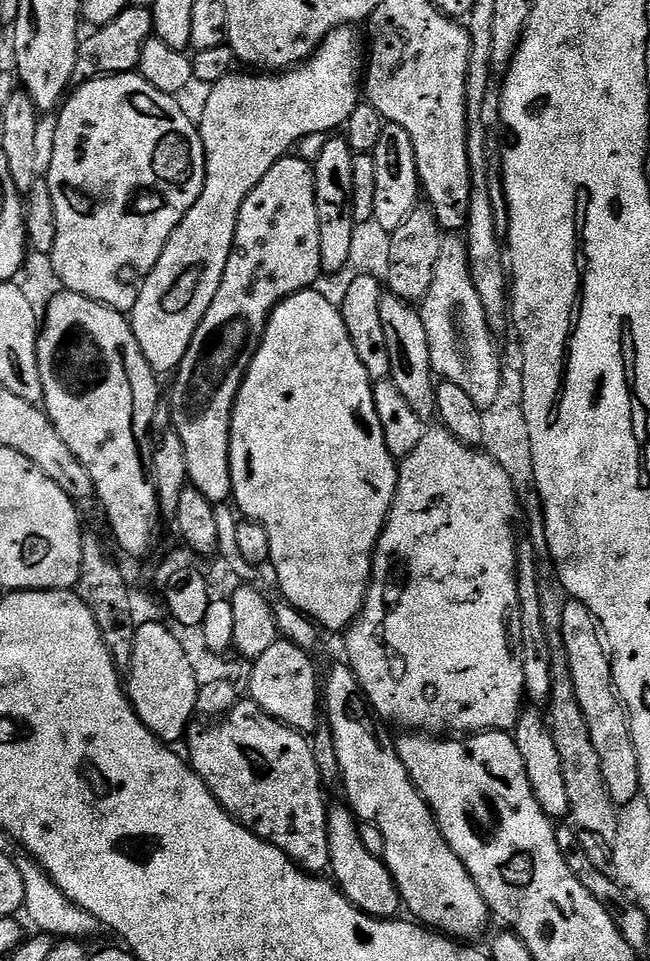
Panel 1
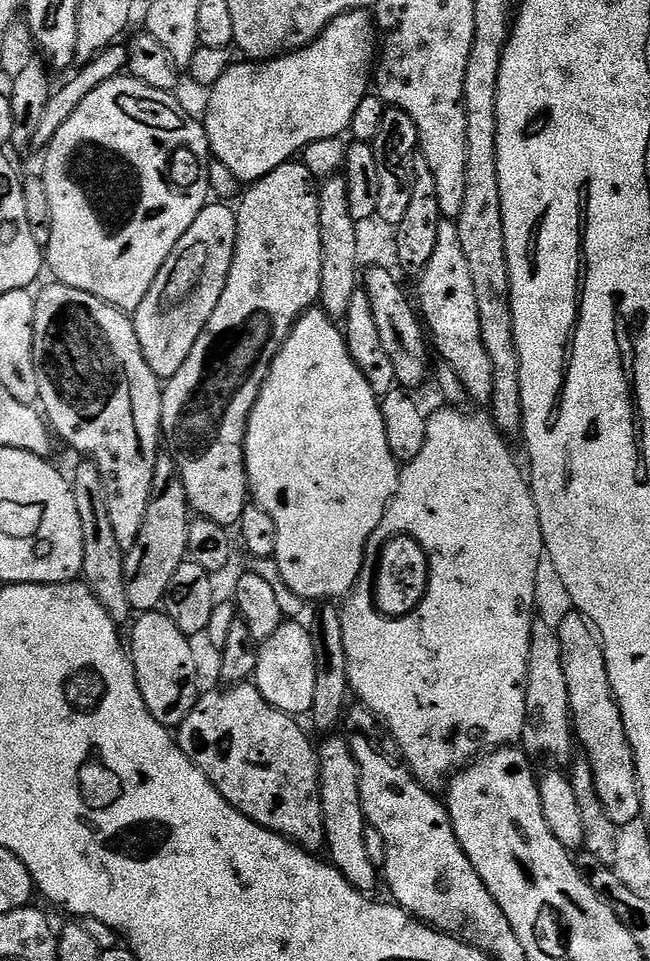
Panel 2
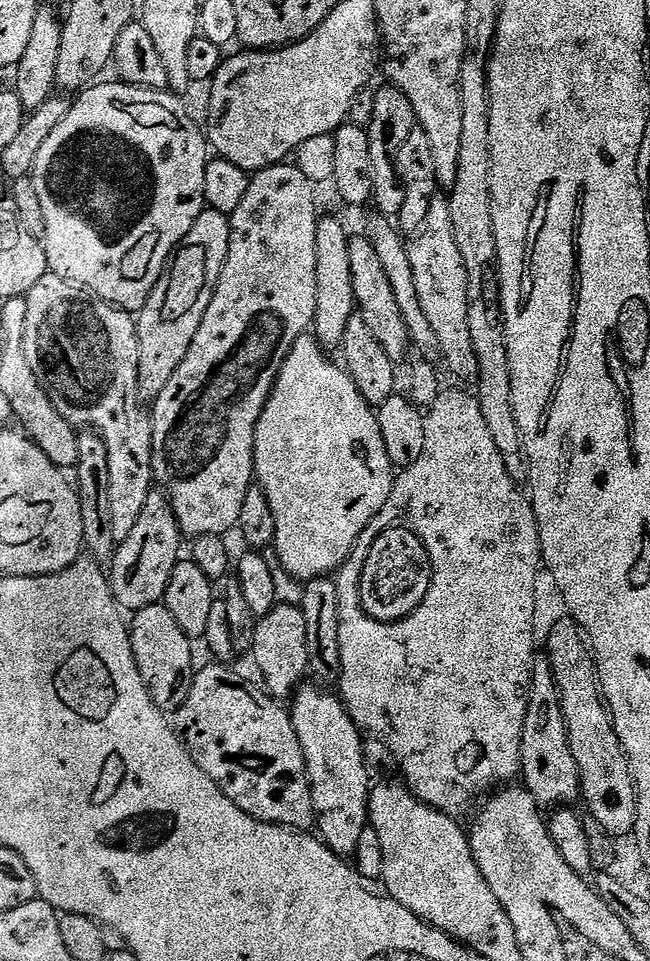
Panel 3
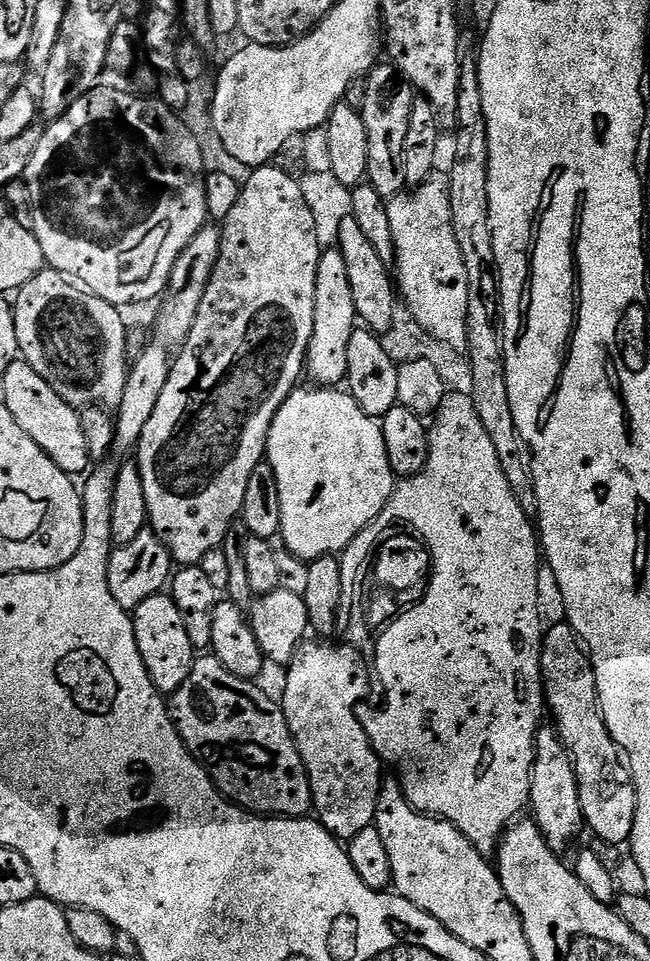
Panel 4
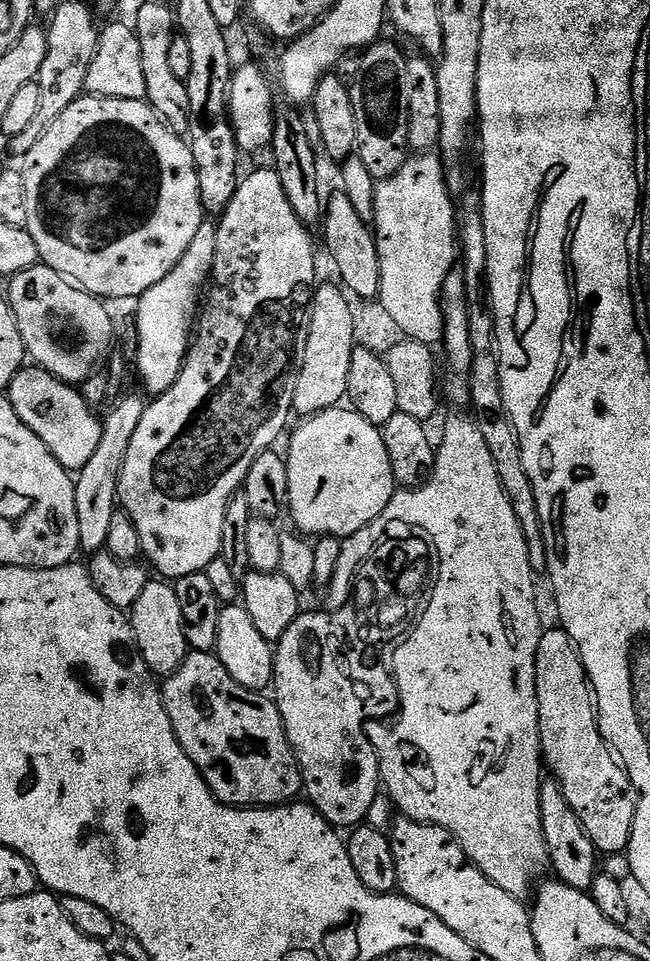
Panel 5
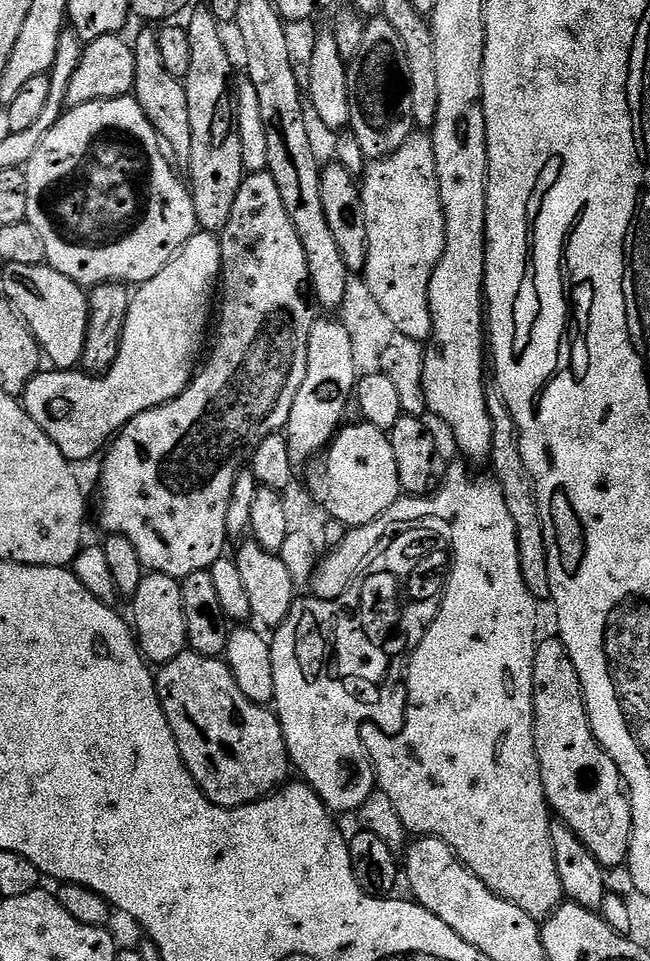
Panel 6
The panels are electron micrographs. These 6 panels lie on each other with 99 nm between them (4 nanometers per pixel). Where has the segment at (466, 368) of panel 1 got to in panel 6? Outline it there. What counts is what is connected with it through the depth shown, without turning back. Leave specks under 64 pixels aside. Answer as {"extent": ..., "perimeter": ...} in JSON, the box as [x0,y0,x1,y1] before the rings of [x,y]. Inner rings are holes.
{"extent":[360,130,446,342],"perimeter":[[[416,130],[394,154],[383,156],[381,160],[371,161],[365,167],[360,197],[366,214],[366,266],[362,278],[370,286],[378,306],[390,318],[395,331],[407,338],[427,342],[432,337],[432,319],[430,318],[430,298],[428,287],[430,278],[442,258],[446,246],[446,218],[442,198],[438,190],[438,174],[434,162],[432,137],[427,131]]]}

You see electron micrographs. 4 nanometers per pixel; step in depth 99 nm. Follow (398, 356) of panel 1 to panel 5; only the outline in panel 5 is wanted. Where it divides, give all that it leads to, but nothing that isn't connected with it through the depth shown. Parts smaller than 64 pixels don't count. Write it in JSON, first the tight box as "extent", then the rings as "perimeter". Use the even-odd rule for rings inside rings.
{"extent":[322,195,382,300],"perimeter":[[[335,195],[327,205],[326,213],[322,218],[324,228],[324,244],[328,247],[328,256],[336,267],[339,283],[351,295],[358,296],[363,300],[376,300],[380,295],[382,286],[382,274],[378,262],[378,246],[373,229],[369,221],[364,220],[354,210],[350,198]]]}

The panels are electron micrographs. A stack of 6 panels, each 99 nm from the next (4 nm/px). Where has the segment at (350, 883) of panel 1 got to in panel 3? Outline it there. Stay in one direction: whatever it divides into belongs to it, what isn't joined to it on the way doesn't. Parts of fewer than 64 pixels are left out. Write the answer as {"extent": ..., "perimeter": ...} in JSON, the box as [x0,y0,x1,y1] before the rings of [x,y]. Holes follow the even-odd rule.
{"extent":[290,682,370,857],"perimeter":[[[308,682],[296,689],[290,704],[292,725],[298,734],[306,758],[312,801],[316,807],[318,835],[334,854],[355,857],[358,841],[370,826],[368,823],[369,761],[364,755],[365,737],[350,718],[339,695]]]}

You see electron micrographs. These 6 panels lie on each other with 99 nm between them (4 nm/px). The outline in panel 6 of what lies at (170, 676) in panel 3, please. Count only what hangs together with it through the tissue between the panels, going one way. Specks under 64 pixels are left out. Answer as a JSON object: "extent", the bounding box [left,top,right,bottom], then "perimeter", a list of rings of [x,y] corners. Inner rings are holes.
{"extent":[130,572,188,665],"perimeter":[[[148,572],[142,578],[136,593],[130,597],[130,604],[130,620],[134,625],[134,635],[140,645],[140,654],[149,665],[165,664],[185,652],[188,648],[186,610],[182,606],[182,590],[177,577],[161,572]]]}

